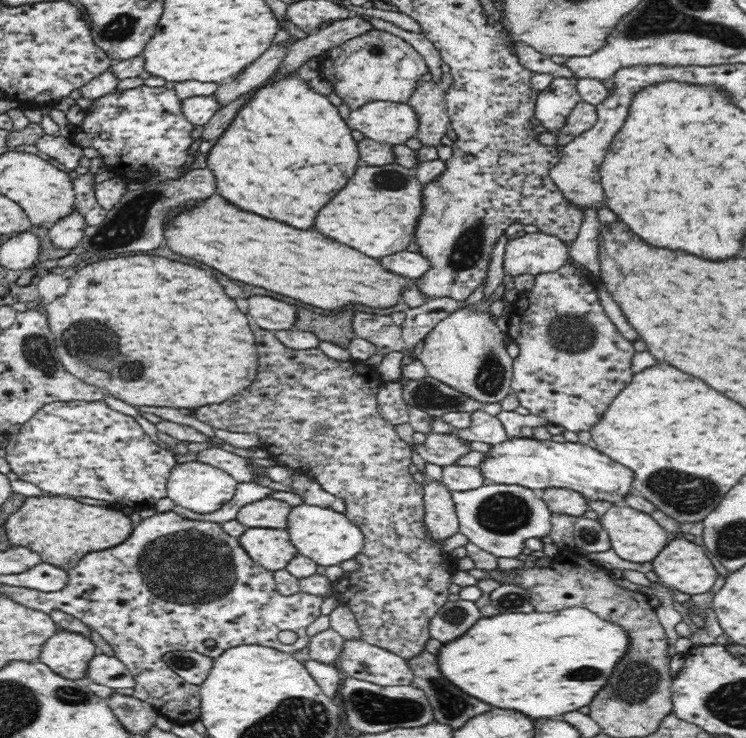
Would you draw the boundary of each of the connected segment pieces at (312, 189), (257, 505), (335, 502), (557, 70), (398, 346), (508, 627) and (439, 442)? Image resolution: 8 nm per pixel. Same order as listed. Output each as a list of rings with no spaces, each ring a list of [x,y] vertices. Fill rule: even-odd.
[[[294,74],[273,85],[260,87],[230,126],[214,141],[206,160],[207,167],[217,178],[222,198],[242,210],[284,222],[298,230],[310,230],[314,226],[318,210],[326,206],[354,176],[360,156],[352,131],[340,118],[336,106],[330,104],[327,97],[310,90],[306,83]]]
[[[266,497],[241,508],[237,519],[247,528],[286,529],[292,507],[282,500]]]
[[[295,472],[291,480],[288,480],[288,484],[293,488],[293,492],[302,496],[306,504],[345,514],[345,502],[338,496],[324,491],[314,478],[308,479],[306,475]]]
[[[514,38],[514,48],[517,50],[518,58],[528,70],[534,72],[547,72],[554,77],[576,77],[566,65],[554,63],[549,56],[534,50],[530,45]]]
[[[353,313],[353,332],[355,337],[364,339],[376,346],[379,358],[370,363],[379,364],[382,357],[390,352],[402,352],[405,348],[402,330],[394,324],[391,316]]]
[[[568,608],[568,610],[558,610],[558,612],[544,612],[544,614],[538,614],[538,612],[530,612],[530,614],[524,614],[524,612],[514,612],[514,614],[498,614],[494,618],[480,618],[462,638],[442,646],[440,654],[438,654],[438,660],[440,660],[440,670],[442,674],[452,682],[456,684],[458,688],[462,688],[466,694],[482,700],[482,702],[488,702],[492,706],[498,706],[498,708],[514,708],[530,718],[552,718],[552,716],[560,716],[560,714],[566,714],[566,712],[572,712],[572,710],[578,710],[582,706],[588,706],[592,702],[592,698],[606,686],[610,674],[614,672],[616,664],[625,657],[625,654],[629,651],[629,634],[625,631],[625,627],[619,624],[612,624],[612,622],[606,622],[602,618],[598,618],[596,614],[592,614],[590,610],[585,608]]]
[[[427,434],[424,443],[413,444],[412,452],[419,454],[424,462],[438,467],[454,465],[460,456],[469,451],[465,440],[452,435]]]

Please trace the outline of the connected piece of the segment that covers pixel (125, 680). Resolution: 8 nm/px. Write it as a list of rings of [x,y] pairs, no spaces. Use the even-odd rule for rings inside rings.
[[[104,654],[94,655],[88,665],[88,679],[91,683],[106,686],[113,691],[135,688],[136,683],[128,667],[116,657]]]

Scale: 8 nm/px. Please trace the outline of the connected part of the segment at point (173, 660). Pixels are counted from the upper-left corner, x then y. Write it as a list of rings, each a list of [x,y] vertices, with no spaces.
[[[174,651],[164,655],[163,661],[183,681],[196,687],[204,684],[213,667],[213,658],[194,651]]]

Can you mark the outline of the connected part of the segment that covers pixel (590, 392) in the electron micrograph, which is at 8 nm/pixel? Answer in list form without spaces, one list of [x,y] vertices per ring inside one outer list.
[[[567,263],[558,271],[550,271],[535,275],[532,288],[524,292],[518,292],[516,300],[512,303],[511,312],[503,322],[507,328],[507,335],[518,345],[518,356],[512,360],[513,376],[510,387],[511,392],[514,393],[519,400],[520,411],[538,417],[544,417],[546,422],[560,426],[564,430],[576,432],[577,434],[582,431],[590,432],[593,426],[601,421],[602,416],[605,415],[606,410],[609,409],[610,403],[618,396],[618,393],[630,384],[633,377],[631,360],[637,353],[634,350],[634,345],[619,333],[616,326],[612,324],[610,318],[606,315],[604,307],[600,305],[600,301],[598,300],[598,293],[596,293],[597,289],[598,286],[593,282],[590,275],[582,272],[581,268],[576,264]]]

